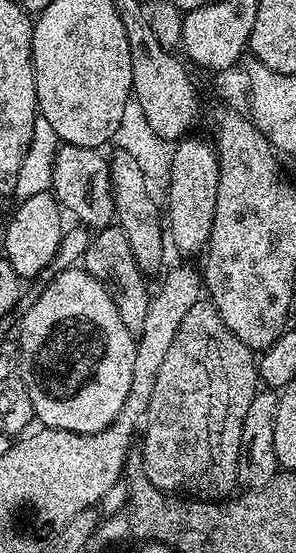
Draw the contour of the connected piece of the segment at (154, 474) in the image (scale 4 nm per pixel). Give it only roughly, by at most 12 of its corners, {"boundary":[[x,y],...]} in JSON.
{"boundary":[[202,297],[161,362],[148,481],[235,494],[255,356]]}

